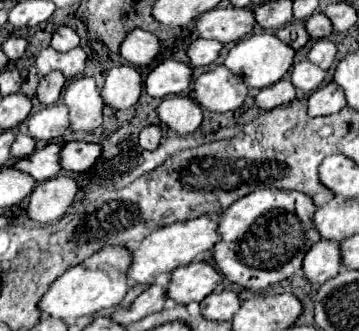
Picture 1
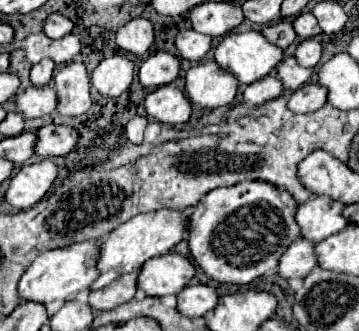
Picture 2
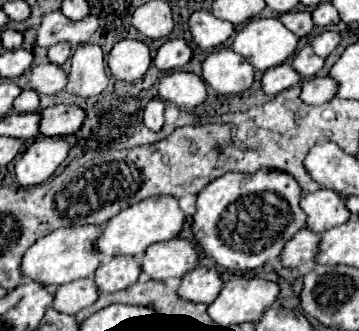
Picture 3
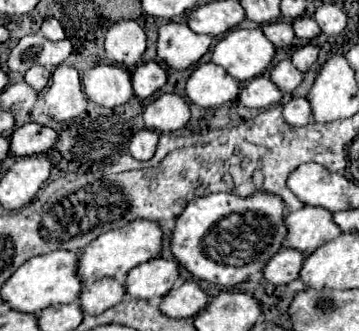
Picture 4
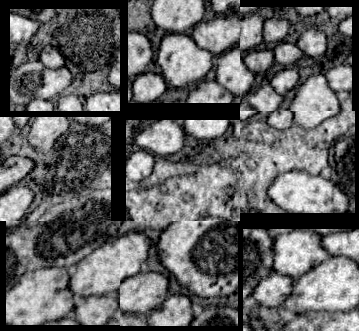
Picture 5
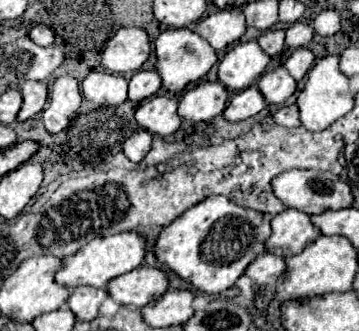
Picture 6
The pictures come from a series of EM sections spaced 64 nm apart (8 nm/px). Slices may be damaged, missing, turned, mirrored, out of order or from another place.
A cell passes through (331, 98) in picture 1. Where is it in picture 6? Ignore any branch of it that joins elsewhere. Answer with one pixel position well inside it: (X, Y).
(288, 117)

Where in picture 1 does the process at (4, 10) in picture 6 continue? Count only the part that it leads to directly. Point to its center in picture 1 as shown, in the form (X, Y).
(30, 14)

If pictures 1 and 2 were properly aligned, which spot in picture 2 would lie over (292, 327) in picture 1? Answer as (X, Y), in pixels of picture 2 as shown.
(272, 321)

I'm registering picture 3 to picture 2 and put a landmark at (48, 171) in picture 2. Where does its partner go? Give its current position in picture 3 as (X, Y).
(62, 148)

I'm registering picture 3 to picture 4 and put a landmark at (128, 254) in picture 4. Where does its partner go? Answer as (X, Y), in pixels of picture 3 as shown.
(141, 235)

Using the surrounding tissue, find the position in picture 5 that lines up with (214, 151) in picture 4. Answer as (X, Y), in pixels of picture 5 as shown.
(212, 177)

